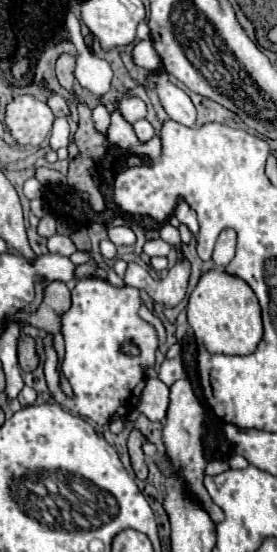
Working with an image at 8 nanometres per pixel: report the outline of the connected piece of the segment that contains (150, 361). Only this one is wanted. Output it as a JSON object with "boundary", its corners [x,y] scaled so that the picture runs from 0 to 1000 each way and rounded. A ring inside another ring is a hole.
{"boundary":[[[347,500],[274,511],[274,522],[260,525],[260,554],[217,569],[224,609],[238,616],[231,681],[274,714],[267,725],[245,725],[209,703],[202,634],[188,623],[188,605],[159,612],[159,678],[173,703],[217,736],[245,739],[260,750],[325,757],[332,764],[375,772],[412,757],[455,757],[455,750],[477,743],[477,714],[484,736],[498,732],[498,721],[527,699],[527,670],[556,663],[570,630],[556,591],[513,580],[498,569],[505,551],[513,540],[498,522],[419,522],[390,507]],[[448,612],[491,612],[491,623],[505,627],[505,645],[448,645],[433,638],[433,623]]]}

